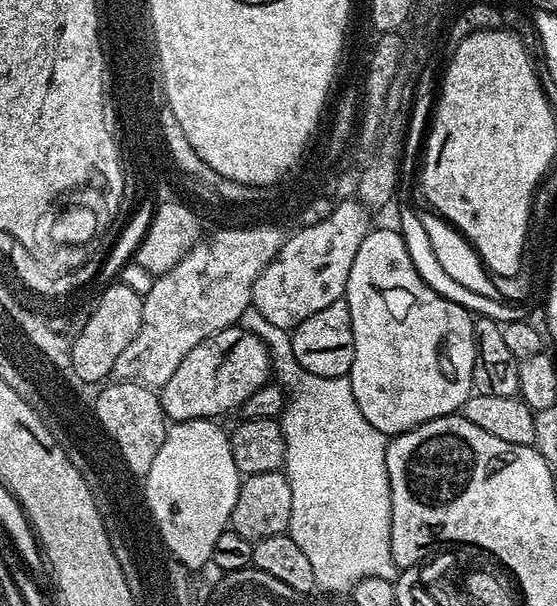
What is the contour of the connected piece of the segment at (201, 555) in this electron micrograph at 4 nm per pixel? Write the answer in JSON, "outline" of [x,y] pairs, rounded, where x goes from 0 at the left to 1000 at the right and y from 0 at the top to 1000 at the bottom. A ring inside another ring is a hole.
{"outline":[[[355,690],[302,701],[289,746],[282,746],[282,754],[275,757],[275,772],[268,772],[260,784],[262,840],[282,870],[284,886],[303,909],[305,919],[343,944],[355,942],[370,926],[379,924],[382,898],[390,898],[390,884],[409,873],[429,817],[433,784],[425,766],[418,766],[409,711],[400,711],[393,700],[377,690]]]}

